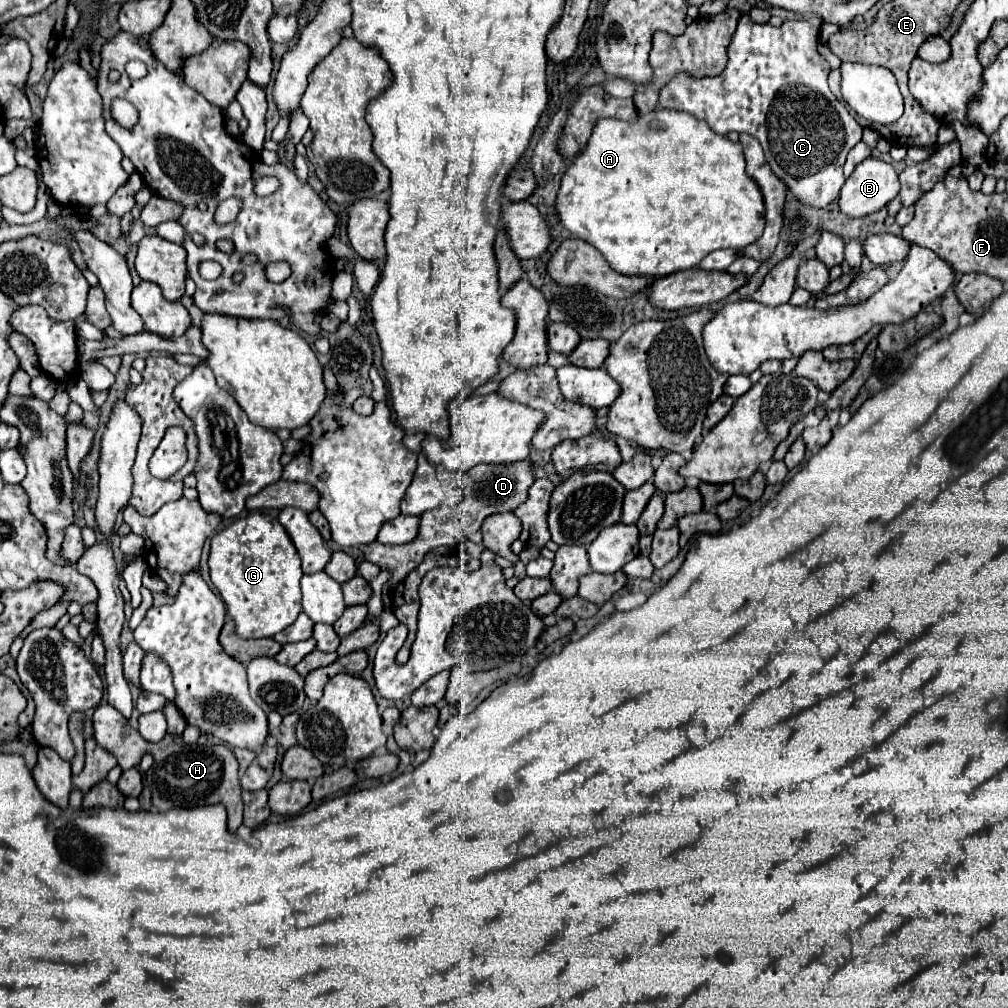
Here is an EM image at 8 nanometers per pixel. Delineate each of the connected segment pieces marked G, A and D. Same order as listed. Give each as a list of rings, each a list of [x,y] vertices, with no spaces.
[[[265,513],[237,519],[211,539],[209,573],[243,639],[273,637],[301,613],[301,561],[279,521]]]
[[[657,109],[635,121],[599,121],[587,149],[567,167],[555,209],[573,235],[597,247],[609,265],[625,275],[665,277],[697,267],[715,249],[743,249],[755,243],[765,227],[763,195],[759,185],[745,173],[741,143],[711,133],[703,121],[689,113],[667,109]]]
[[[531,459],[503,463],[503,465],[477,465],[459,475],[455,475],[453,471],[445,473],[443,487],[445,487],[445,491],[449,491],[449,499],[445,499],[437,509],[423,513],[423,521],[419,525],[419,537],[415,537],[415,541],[401,545],[401,547],[383,545],[383,543],[373,541],[373,543],[365,545],[365,549],[363,549],[367,561],[379,565],[381,569],[393,569],[391,581],[382,588],[383,605],[391,606],[391,591],[399,581],[403,581],[407,577],[407,573],[411,573],[423,561],[427,551],[441,547],[441,545],[455,545],[457,541],[465,539],[467,535],[479,531],[481,523],[489,515],[515,511],[527,499],[527,491],[533,485],[533,481],[535,481],[535,477],[533,477],[533,461]]]

